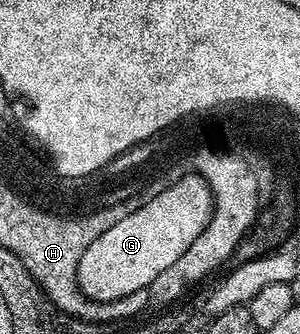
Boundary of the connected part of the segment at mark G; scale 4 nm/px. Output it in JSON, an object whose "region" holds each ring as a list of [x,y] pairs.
{"region":[[[183,177],[176,183],[176,185],[171,186],[169,191],[165,191],[158,197],[158,199],[153,199],[148,202],[148,205],[144,209],[137,210],[137,215],[129,216],[129,219],[125,223],[116,223],[113,227],[113,231],[107,232],[101,239],[97,239],[97,244],[94,244],[94,247],[89,248],[89,251],[83,256],[81,265],[80,265],[80,274],[81,274],[81,285],[86,287],[86,291],[89,291],[90,294],[96,294],[98,298],[113,299],[117,295],[126,293],[129,290],[131,293],[135,292],[144,292],[146,289],[153,286],[155,277],[159,277],[159,273],[163,272],[163,269],[169,268],[173,264],[173,259],[177,255],[177,250],[185,248],[185,243],[188,239],[192,239],[193,234],[195,233],[195,222],[197,221],[199,214],[204,210],[206,205],[206,194],[201,187],[199,177]]]}

